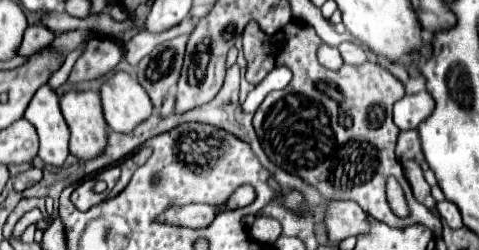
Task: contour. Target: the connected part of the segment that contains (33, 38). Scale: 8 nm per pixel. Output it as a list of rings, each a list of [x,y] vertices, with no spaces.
[[[37,24],[37,26],[29,26],[25,30],[25,38],[19,46],[19,54],[33,54],[41,48],[45,48],[45,44],[51,44],[55,38],[55,34],[43,26],[43,24]]]

